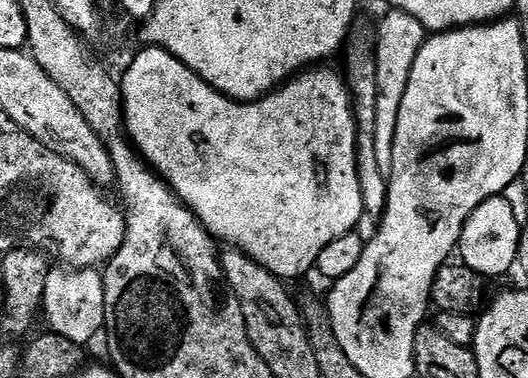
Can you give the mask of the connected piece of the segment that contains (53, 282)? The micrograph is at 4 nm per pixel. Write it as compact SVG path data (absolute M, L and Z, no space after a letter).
M96 267L50 269L46 278L46 292L43 293L43 314L49 322L48 329L67 340L88 345L105 328L105 294L103 273Z

